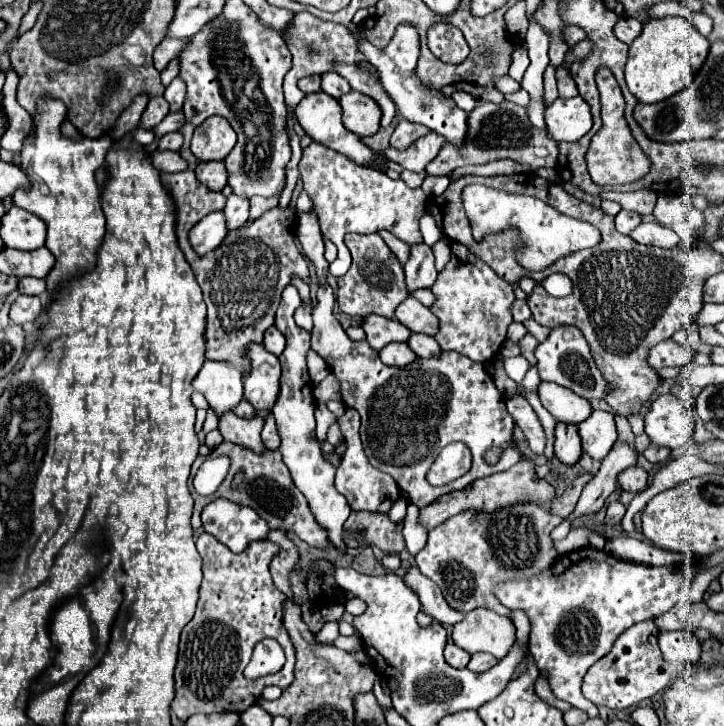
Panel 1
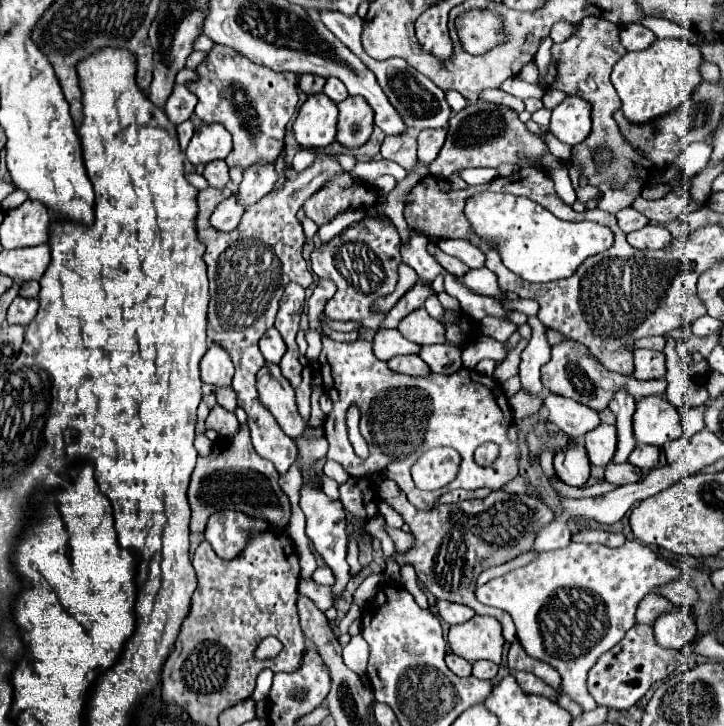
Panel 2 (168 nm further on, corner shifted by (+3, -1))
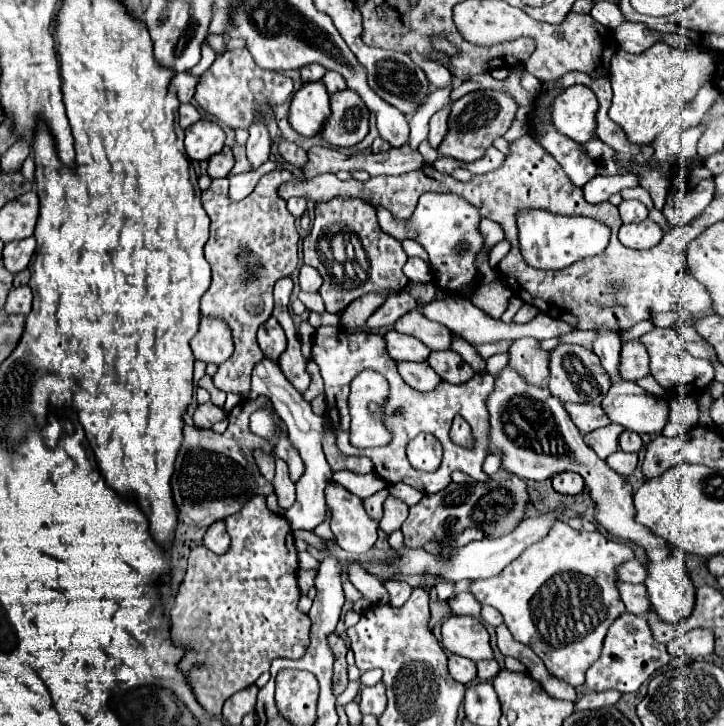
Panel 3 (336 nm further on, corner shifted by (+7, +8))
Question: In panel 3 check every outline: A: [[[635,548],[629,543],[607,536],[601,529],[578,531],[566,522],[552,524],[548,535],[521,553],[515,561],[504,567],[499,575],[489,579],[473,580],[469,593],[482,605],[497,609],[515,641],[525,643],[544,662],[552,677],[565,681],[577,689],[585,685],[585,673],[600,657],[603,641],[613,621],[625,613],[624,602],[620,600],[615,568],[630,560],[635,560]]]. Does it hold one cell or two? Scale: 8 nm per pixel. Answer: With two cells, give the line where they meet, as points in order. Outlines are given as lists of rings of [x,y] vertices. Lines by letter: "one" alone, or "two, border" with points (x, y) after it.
A: one

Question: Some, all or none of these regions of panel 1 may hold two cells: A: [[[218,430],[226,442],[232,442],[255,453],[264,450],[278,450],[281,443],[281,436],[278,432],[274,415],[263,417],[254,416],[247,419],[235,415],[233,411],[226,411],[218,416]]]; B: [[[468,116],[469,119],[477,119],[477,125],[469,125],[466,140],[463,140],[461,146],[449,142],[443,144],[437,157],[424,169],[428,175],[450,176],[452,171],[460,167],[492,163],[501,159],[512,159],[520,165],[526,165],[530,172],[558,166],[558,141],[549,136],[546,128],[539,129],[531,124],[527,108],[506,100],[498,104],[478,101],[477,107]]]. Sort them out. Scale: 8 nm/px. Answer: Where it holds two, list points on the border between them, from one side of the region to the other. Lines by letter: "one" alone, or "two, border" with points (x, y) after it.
A: two, border (264, 419), (259, 435), (265, 448)
B: one

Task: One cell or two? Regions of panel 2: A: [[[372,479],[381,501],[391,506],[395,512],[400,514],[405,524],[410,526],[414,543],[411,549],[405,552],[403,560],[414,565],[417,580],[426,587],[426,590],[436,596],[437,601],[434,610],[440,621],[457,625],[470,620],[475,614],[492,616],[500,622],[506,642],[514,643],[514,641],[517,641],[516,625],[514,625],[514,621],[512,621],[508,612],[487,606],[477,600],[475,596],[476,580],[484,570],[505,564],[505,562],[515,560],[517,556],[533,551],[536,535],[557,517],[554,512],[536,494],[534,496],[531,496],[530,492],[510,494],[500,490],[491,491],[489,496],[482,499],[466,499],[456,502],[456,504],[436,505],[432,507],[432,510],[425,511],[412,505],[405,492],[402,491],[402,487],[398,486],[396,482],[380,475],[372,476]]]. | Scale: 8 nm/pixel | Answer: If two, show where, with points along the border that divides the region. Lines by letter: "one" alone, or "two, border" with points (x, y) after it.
A: two, border (437, 600), (444, 599), (462, 603), (475, 613)

